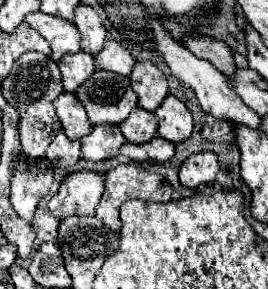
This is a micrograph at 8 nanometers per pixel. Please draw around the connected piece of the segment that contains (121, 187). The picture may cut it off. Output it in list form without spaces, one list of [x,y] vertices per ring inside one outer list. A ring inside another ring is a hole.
[[[132,163],[118,165],[106,175],[106,191],[96,207],[96,217],[112,231],[120,231],[120,205],[128,199],[148,199],[156,203],[168,203],[172,197],[170,181],[164,181],[158,173],[138,169]]]

